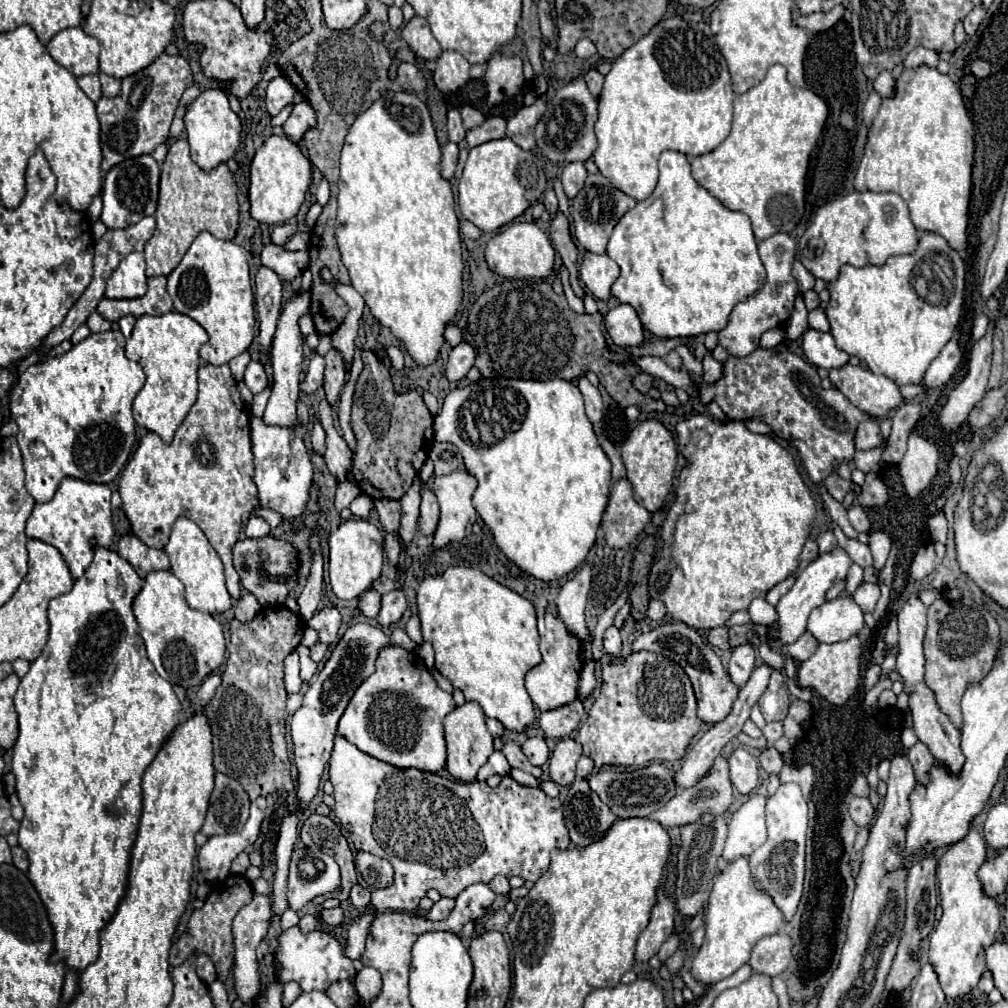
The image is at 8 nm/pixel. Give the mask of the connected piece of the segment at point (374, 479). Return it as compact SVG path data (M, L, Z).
M362 353L364 359L364 371L358 377L356 391L354 391L354 403L352 403L352 431L356 435L356 457L352 475L356 485L362 493L366 493L370 499L400 499L406 493L406 481L398 469L398 461L404 459L406 463L412 463L412 479L418 475L420 467L428 459L428 451L434 443L434 431L432 431L432 413L424 405L422 397L416 393L416 389L404 389L400 393L394 391L392 379L384 363L378 361L374 353Z

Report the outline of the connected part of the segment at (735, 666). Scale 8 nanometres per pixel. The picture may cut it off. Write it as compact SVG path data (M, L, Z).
M744 643L732 651L732 657L728 663L728 673L736 685L744 685L748 681L752 669L754 669L754 657L756 657L756 653L754 653L752 643Z

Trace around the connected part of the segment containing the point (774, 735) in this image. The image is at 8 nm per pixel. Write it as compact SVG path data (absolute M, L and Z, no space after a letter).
M766 723L762 733L764 733L764 739L768 741L768 747L774 747L774 743L782 737L782 723Z

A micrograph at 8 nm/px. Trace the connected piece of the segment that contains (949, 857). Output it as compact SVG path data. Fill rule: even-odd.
M970 829L968 837L952 845L938 861L938 885L940 885L940 905L944 909L934 933L930 935L928 961L938 973L940 985L946 997L964 997L986 971L984 947L988 947L1000 927L1000 907L996 899L984 895L976 871L986 861L986 841L976 829Z

